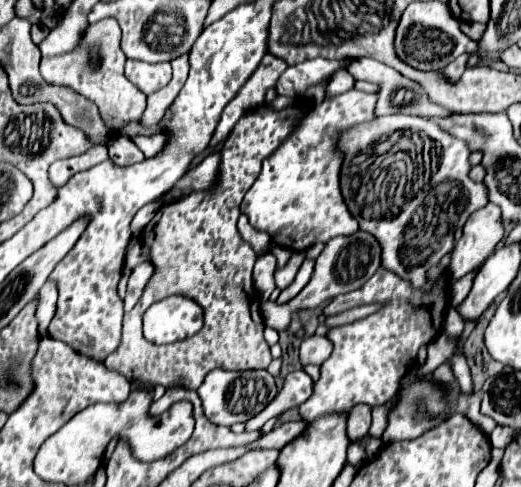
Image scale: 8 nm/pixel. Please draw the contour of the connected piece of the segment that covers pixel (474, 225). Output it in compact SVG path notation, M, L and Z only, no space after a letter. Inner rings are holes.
M486 204L484 208L470 214L464 224L462 238L456 242L450 262L450 284L470 270L478 268L504 238L504 228L500 220L500 208L496 204Z

